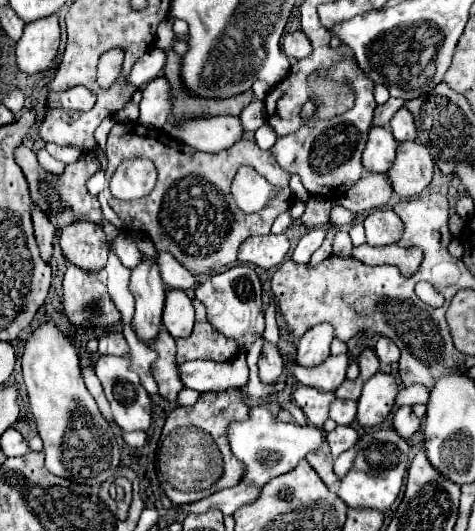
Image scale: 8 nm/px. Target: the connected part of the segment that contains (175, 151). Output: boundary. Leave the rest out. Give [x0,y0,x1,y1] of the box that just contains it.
[104,121,292,275]

